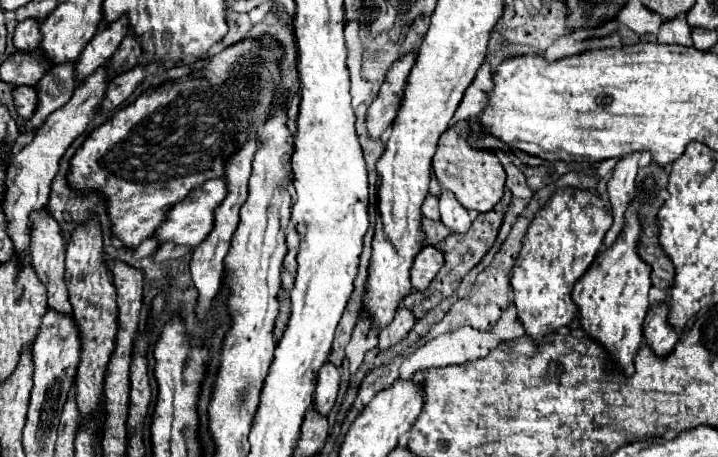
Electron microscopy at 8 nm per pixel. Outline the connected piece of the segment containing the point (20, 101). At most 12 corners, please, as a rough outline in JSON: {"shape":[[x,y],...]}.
{"shape":[[16,88],[14,100],[22,118],[38,108],[36,88]]}

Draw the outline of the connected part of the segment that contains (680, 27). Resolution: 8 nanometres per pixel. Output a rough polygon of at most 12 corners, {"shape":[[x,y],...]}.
{"shape":[[680,18],[666,20],[660,44],[692,46],[690,26]]}

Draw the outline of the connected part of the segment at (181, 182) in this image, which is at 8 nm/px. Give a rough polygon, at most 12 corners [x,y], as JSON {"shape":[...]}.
{"shape":[[244,38],[70,160],[128,248],[196,248],[284,48]]}

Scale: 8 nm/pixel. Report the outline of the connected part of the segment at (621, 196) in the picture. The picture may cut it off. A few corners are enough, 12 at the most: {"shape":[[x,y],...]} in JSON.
{"shape":[[640,154],[618,160],[608,194],[614,224],[604,238],[610,246],[624,228],[624,212],[636,198]]}

